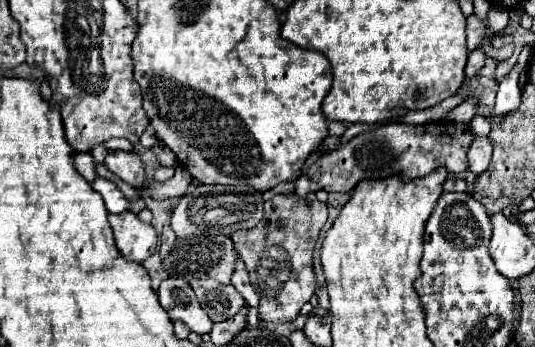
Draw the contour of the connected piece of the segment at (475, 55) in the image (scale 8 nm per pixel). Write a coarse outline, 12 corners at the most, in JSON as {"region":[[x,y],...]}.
{"region":[[480,48],[468,54],[466,76],[472,78],[484,66]]}

